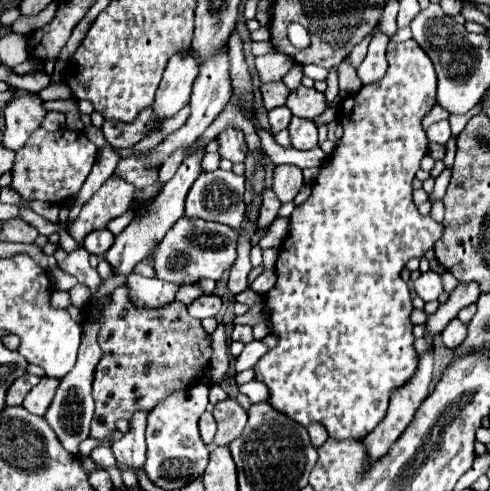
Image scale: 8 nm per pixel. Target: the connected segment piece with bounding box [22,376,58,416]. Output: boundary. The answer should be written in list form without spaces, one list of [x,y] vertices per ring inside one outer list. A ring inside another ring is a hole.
[[[44,376],[40,380],[40,384],[30,390],[30,394],[26,396],[22,406],[28,412],[36,414],[36,416],[44,416],[48,406],[50,406],[50,402],[52,402],[52,398],[54,398],[54,394],[56,394],[56,388],[58,388],[58,380],[52,380],[52,378]]]

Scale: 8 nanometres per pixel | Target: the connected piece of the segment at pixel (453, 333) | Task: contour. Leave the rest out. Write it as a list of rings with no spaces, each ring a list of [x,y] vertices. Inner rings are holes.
[[[454,318],[442,332],[442,342],[446,348],[458,348],[464,342],[464,338],[466,338],[466,326],[458,318]]]

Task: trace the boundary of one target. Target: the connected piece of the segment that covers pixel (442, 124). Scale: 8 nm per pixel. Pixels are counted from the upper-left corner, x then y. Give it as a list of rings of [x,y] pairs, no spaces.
[[[440,120],[440,122],[434,122],[430,128],[428,128],[428,140],[432,142],[440,142],[440,144],[446,144],[450,140],[450,124],[448,120]]]

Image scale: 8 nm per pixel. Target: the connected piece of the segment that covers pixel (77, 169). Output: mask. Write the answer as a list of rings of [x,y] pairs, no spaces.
[[[38,128],[26,140],[26,144],[16,152],[14,166],[10,170],[12,182],[10,188],[18,192],[24,200],[42,200],[52,204],[62,204],[70,200],[84,184],[98,156],[98,148],[86,138],[80,130],[60,128],[56,132],[48,132]]]

